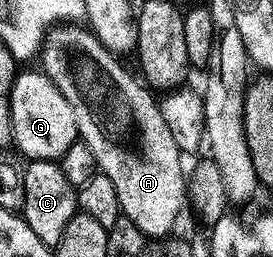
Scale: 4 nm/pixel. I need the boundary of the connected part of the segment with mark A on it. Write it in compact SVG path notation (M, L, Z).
M83 24L52 25L49 32L43 36L42 58L42 73L47 75L73 108L79 138L85 144L89 144L89 148L93 148L93 156L97 156L97 164L102 174L113 180L122 215L148 236L168 235L172 231L170 228L175 222L175 217L182 212L183 206L185 210L187 184L185 166L183 170L183 162L179 159L181 151L173 140L173 132L169 132L169 124L157 98L155 102L156 95L138 77L135 79L119 63L122 61L104 48L101 40Z

